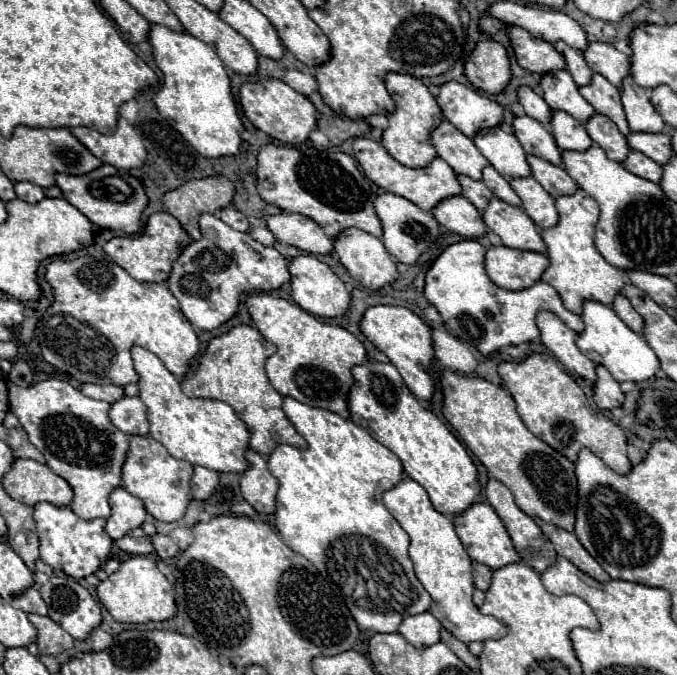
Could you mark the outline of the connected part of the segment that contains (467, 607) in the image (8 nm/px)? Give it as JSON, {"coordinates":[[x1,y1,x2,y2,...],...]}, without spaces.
{"coordinates":[[402,479,396,487,382,495,386,509,394,515,394,519,402,525,402,529,410,535,410,559,414,563,416,577,424,585,424,589,432,595,430,613,464,643,486,641,486,639,502,639,508,629,494,617,486,617,478,611,472,601,474,581,472,581,472,559,468,557,462,541,454,531,454,523,450,517,438,513,426,489,412,479]]}

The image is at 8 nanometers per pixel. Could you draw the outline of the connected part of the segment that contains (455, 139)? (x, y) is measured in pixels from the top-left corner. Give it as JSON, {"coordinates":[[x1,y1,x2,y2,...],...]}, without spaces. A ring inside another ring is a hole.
{"coordinates":[[444,121,432,133,432,143,438,157,442,157,458,175,468,175,476,181,482,179,482,169,488,165,488,159,478,151,474,141,460,133,452,123]]}

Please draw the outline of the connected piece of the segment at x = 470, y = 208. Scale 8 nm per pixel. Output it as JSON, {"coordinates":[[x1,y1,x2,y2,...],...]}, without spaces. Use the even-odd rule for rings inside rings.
{"coordinates":[[462,195,444,199,432,211,432,215,448,231,462,235,462,237,468,237,468,239,478,239,478,237,484,237,488,233,486,223,482,219,482,213]]}

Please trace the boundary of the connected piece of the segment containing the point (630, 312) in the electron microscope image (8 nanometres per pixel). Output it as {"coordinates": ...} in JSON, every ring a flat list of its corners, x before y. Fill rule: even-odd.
{"coordinates":[[618,295,614,299,614,305,612,309,616,311,616,315,636,333,642,333,642,327,644,327,644,319,634,311,634,307,630,305,630,301,624,297,624,295]]}

